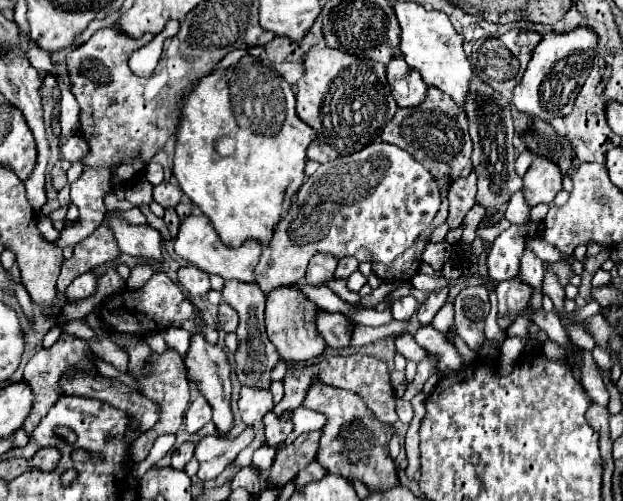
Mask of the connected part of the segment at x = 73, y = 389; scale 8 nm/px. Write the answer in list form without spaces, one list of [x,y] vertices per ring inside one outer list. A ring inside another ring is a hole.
[[[76,372],[76,376],[68,376],[64,380],[62,390],[70,396],[82,396],[82,398],[96,398],[102,400],[122,412],[128,414],[128,430],[124,434],[124,442],[130,446],[138,434],[142,434],[146,428],[152,428],[152,424],[158,420],[158,406],[154,402],[144,400],[142,394],[126,388],[120,382],[112,382],[108,378],[90,378]]]

